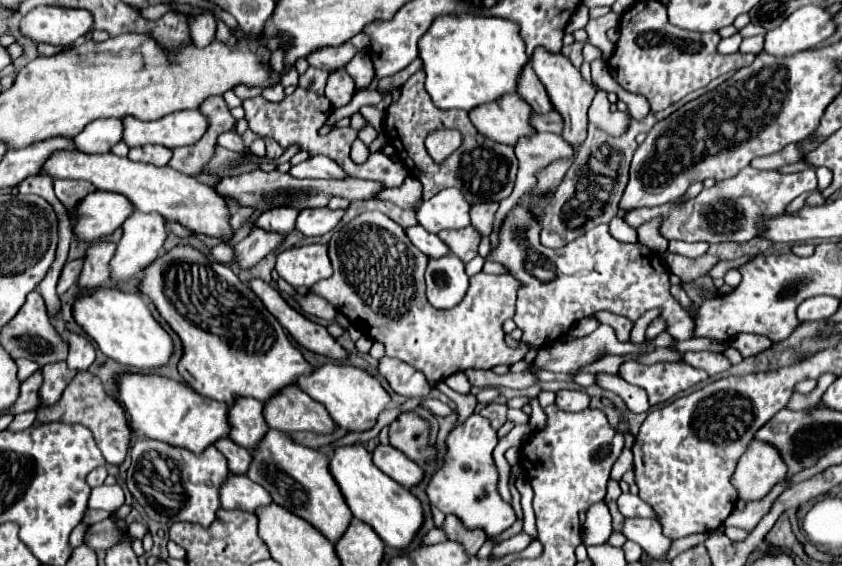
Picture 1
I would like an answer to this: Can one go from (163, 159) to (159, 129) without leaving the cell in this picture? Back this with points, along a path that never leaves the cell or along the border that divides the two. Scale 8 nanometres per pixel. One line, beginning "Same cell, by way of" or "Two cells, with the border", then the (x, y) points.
Two cells, with the border (129, 148), (145, 146), (148, 144), (155, 144), (160, 146), (166, 146), (166, 148), (173, 149)

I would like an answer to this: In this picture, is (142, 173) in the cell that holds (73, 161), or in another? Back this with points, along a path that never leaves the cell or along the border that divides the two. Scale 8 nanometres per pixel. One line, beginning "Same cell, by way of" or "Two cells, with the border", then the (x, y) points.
Same cell, by way of (73, 159)

